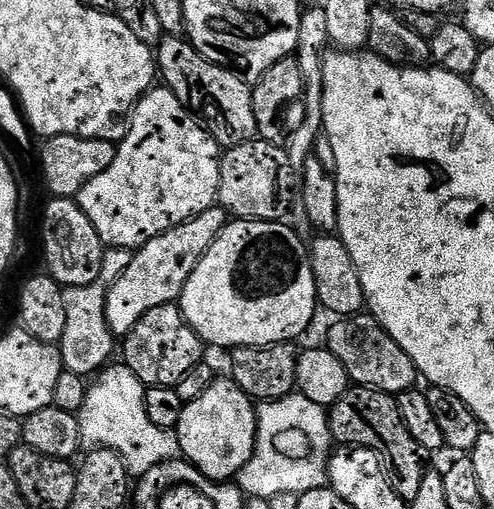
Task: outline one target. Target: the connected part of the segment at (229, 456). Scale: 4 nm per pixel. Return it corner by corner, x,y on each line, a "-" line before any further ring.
231,378
213,379
210,387
194,402
184,405
175,434
183,459
193,464
207,480
235,481
236,475
250,462
256,445
257,405

